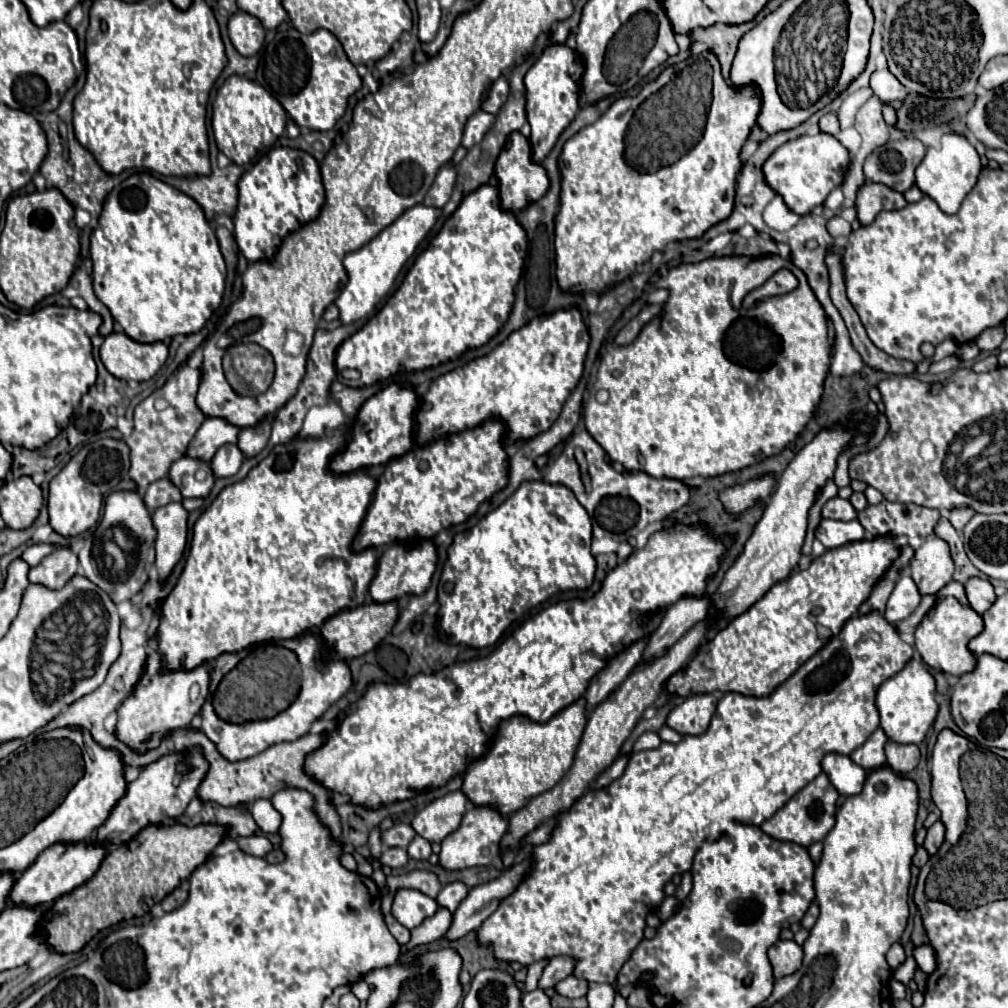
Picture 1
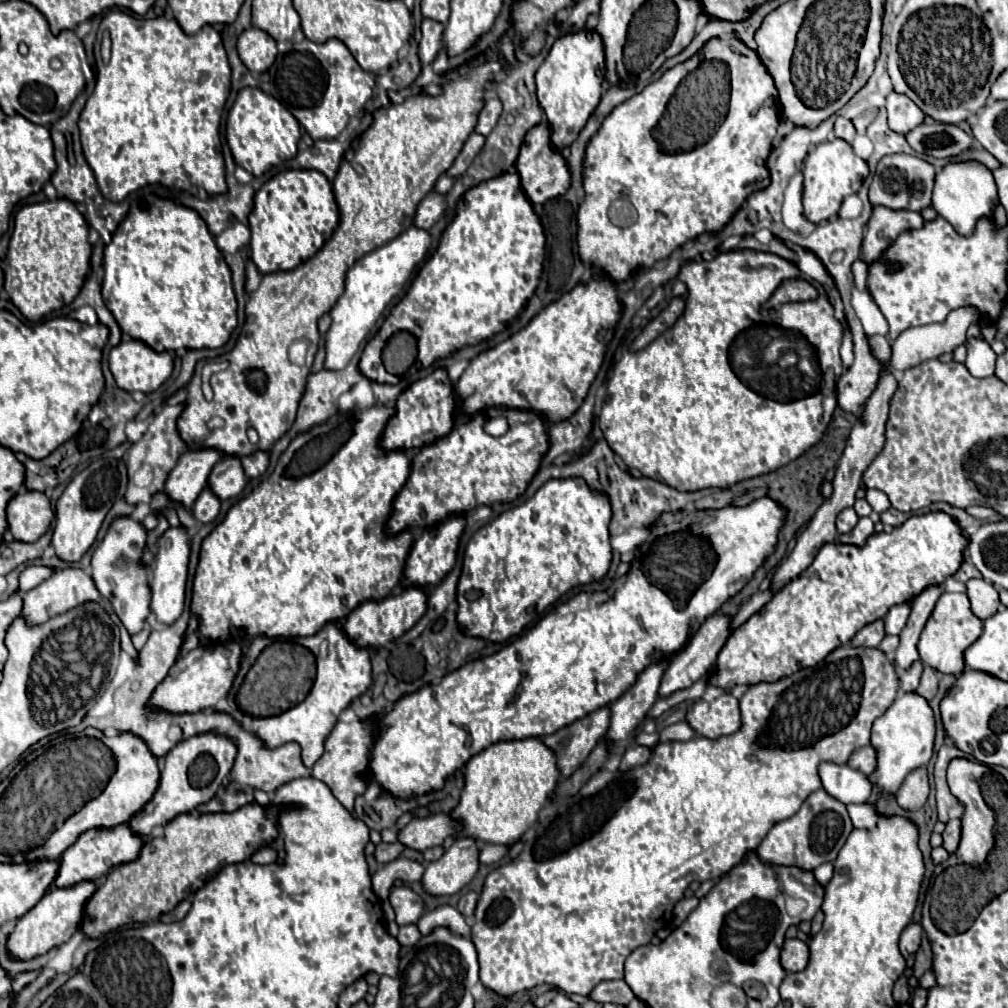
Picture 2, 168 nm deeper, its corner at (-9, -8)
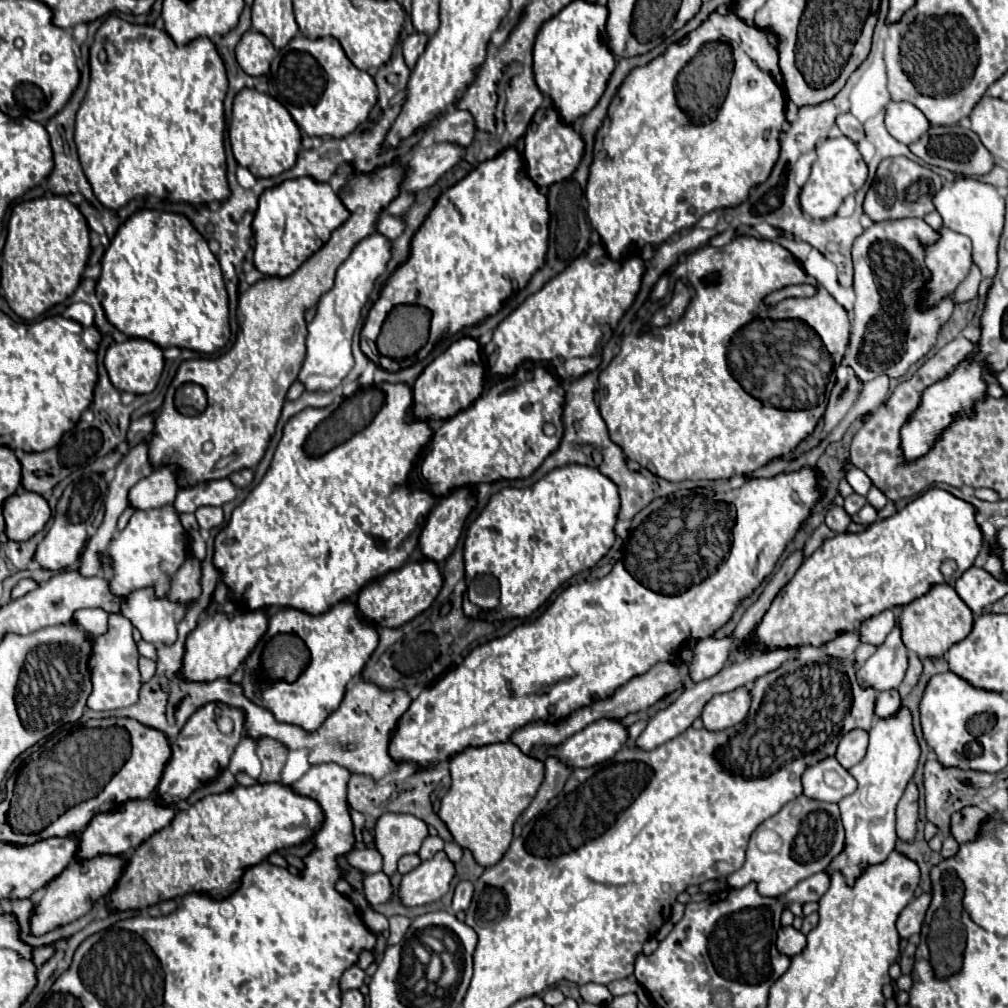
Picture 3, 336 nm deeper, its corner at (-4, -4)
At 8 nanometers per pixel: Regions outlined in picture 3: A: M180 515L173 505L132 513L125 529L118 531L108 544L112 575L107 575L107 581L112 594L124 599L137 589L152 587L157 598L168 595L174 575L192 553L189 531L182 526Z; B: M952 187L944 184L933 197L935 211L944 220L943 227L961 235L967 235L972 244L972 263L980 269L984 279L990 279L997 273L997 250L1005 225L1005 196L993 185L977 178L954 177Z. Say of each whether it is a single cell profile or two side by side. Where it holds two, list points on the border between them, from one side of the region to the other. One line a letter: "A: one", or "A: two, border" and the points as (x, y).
A: one
B: one

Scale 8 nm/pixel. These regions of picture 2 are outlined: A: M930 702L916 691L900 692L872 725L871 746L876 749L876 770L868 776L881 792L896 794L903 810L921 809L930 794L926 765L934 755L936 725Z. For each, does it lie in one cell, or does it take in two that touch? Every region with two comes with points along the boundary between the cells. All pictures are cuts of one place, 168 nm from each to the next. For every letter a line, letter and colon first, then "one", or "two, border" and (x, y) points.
A: two, border (925, 767), (913, 768), (902, 780), (896, 794)

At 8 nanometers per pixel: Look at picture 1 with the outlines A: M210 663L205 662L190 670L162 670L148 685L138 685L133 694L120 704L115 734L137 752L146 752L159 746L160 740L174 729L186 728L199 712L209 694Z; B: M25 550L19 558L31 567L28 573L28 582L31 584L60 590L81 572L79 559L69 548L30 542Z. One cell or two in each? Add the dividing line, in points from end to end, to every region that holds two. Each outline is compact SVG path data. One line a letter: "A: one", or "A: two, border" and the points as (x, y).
A: one
B: two, border (55, 548), (36, 566), (31, 568)

